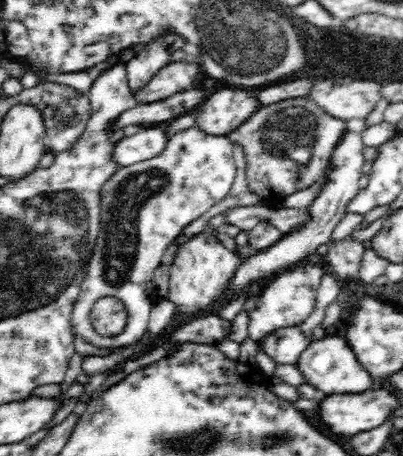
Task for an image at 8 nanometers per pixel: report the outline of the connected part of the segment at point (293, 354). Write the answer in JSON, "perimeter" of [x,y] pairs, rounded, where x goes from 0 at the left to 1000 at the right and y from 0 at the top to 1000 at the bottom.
{"perimeter":[[[739,713],[685,721],[665,741],[645,743],[655,770],[695,798],[732,798],[769,743]]]}

